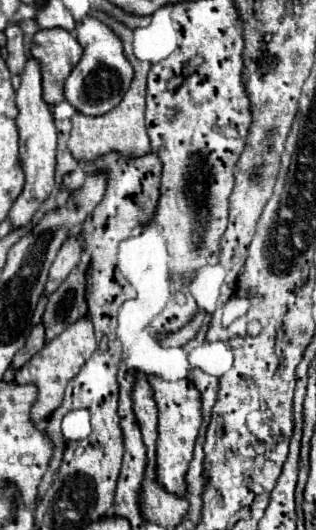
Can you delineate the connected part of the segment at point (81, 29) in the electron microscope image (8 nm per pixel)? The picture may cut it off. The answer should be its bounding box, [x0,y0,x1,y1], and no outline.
[64,16,134,116]

